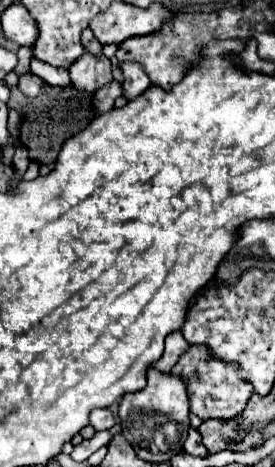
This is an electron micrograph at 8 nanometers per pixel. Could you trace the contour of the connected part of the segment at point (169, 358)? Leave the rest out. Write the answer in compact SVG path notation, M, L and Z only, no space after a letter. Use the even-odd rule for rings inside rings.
M180 330L168 334L166 336L166 350L164 350L162 358L152 364L152 368L160 370L160 372L170 372L172 366L178 362L178 358L188 350L188 346L190 344L184 340L184 336L182 336Z

